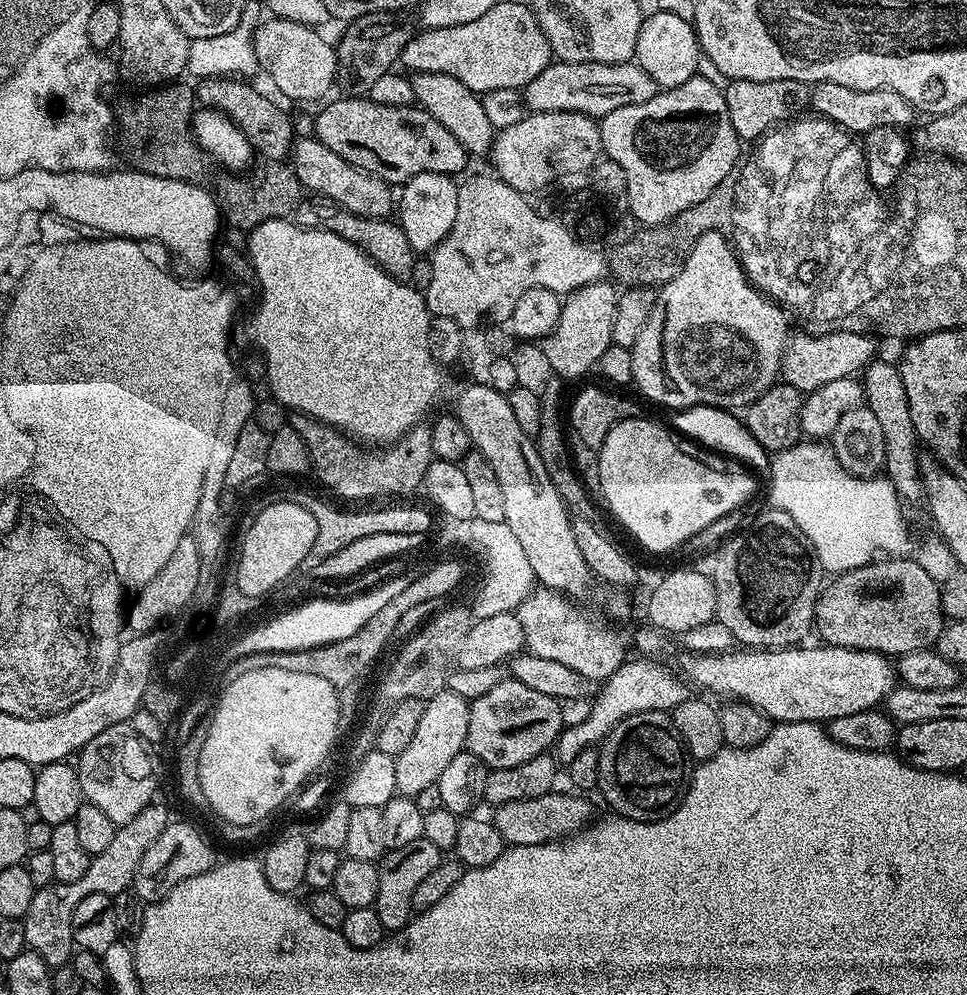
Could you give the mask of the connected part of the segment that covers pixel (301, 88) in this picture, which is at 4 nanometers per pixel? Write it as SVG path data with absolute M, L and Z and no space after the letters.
M268 18L268 21L257 23L254 34L254 54L258 54L259 71L265 72L272 79L272 84L284 96L292 100L323 101L331 88L336 84L336 48L328 45L315 27L300 25L298 22Z

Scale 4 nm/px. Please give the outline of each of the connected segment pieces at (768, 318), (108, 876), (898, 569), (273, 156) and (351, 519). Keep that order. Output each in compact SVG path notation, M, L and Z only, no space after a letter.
M723 231L707 232L698 238L696 245L688 252L684 265L656 292L656 301L650 310L650 318L646 318L646 326L642 326L642 334L631 348L634 358L634 374L632 384L640 387L640 392L648 400L656 404L665 404L669 410L679 410L694 407L696 404L708 404L710 407L723 408L727 410L743 410L750 402L754 402L764 391L777 383L781 375L780 362L784 359L784 349L790 339L788 332L788 320L785 309L781 305L771 301L763 292L757 292L748 283L748 277L744 275L744 267L740 265L740 258L736 255L733 245L726 239Z
M159 802L147 804L142 811L130 818L130 822L119 825L110 841L110 847L102 850L102 854L92 857L90 866L82 878L65 884L54 883L45 888L37 888L34 898L30 902L30 910L22 917L26 930L28 948L37 952L47 962L48 967L56 969L67 965L73 959L74 945L71 934L71 919L78 902L90 894L104 894L110 897L119 892L127 892L132 888L132 879L138 870L138 862L142 862L142 854L150 850L150 846L166 830L170 823L168 808Z
M877 558L871 564L831 577L816 598L815 635L820 635L829 648L853 648L882 652L895 658L919 648L932 648L943 630L946 617L940 601L940 584L926 574L914 558Z
M210 76L197 84L200 85L195 85L195 99L205 108L215 108L232 117L252 143L252 151L257 157L268 162L284 162L291 157L294 147L291 118L270 97L263 96L252 82L244 78Z
M300 496L298 503L306 506L306 510L314 514L314 522L318 522L318 538L314 538L311 554L313 561L330 558L330 554L338 554L338 550L350 546L350 542L358 538L370 538L370 534L406 534L423 537L434 528L433 513L427 507L415 508L412 504L396 504L393 508L380 508L377 512L372 508L366 509L365 512L343 512L342 509L335 508L316 496Z

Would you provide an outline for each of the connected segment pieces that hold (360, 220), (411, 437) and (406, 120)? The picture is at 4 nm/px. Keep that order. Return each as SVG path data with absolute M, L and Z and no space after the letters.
M308 194L296 207L294 220L301 228L326 230L346 238L346 242L358 246L376 265L382 270L386 270L386 274L390 274L396 280L407 281L408 275L416 268L417 253L413 252L406 234L400 229L400 225L395 219L375 220L358 214L350 214L350 210L338 206L338 202L334 202L330 198Z
M296 414L291 417L290 427L308 447L311 471L332 492L348 500L368 500L371 496L396 496L399 492L412 492L424 483L426 470L433 462L430 446L431 427L421 422L413 426L399 440L379 450L365 450L357 441L331 428L313 416Z
M351 94L343 98L333 104L325 103L317 114L316 139L330 146L338 158L382 178L390 186L403 186L418 174L457 174L470 160L461 142L424 108L412 104L382 106Z

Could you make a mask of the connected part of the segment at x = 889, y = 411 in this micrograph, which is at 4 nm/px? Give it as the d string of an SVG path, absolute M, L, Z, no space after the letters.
M873 359L872 363L862 373L864 385L864 404L878 418L882 425L882 438L884 439L884 466L886 479L894 486L900 495L901 501L919 501L920 490L920 456L914 422L910 418L910 406L906 402L906 386L902 386L900 369L895 363L888 360Z

